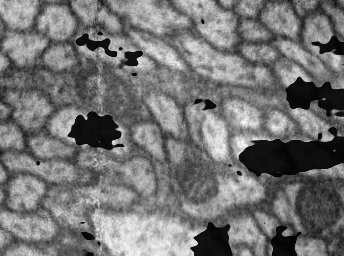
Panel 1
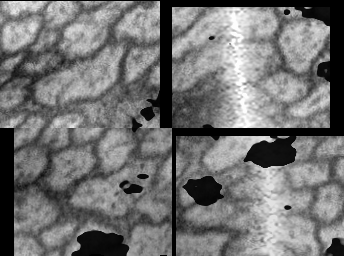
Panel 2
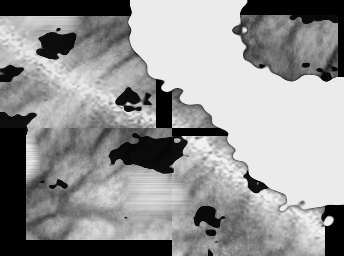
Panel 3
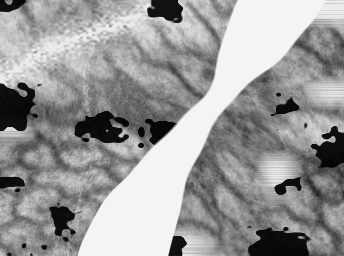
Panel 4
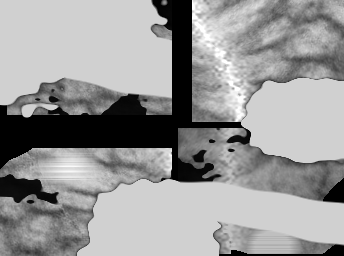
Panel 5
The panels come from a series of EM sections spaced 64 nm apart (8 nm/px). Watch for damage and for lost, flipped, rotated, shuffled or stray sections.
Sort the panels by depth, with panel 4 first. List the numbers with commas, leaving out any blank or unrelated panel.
4, 3, 2, 5, 1

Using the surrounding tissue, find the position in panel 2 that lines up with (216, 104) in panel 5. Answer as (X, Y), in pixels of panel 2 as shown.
(155, 124)

